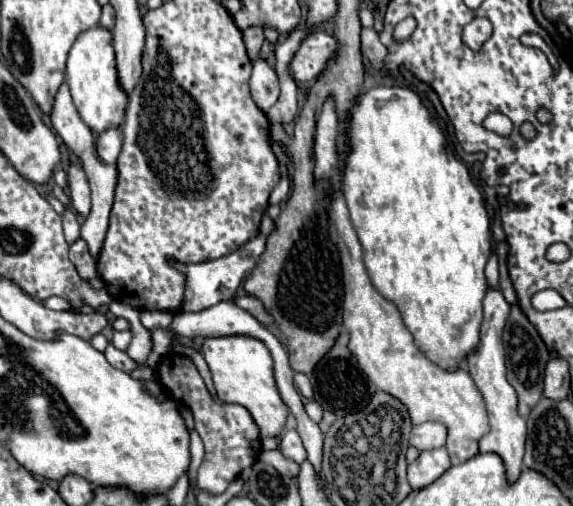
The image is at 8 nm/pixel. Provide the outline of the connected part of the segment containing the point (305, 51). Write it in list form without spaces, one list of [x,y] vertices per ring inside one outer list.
[[[314,32],[308,34],[302,42],[294,58],[290,60],[290,76],[298,82],[310,82],[314,80],[328,64],[328,60],[334,56],[338,44],[336,40],[326,32]]]

